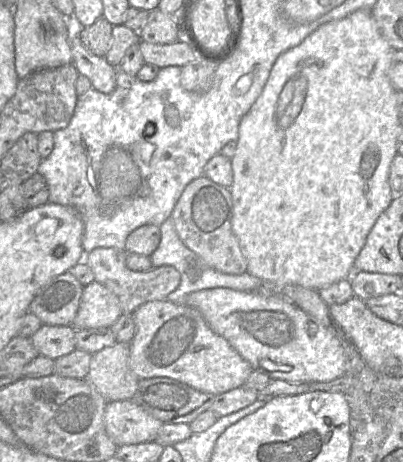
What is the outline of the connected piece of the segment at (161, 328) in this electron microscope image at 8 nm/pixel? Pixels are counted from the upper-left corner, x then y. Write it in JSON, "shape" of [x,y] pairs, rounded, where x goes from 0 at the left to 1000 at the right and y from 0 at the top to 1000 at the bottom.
{"shape":[[[372,652],[342,665],[325,684],[335,699],[335,725],[320,740],[323,797],[345,820],[417,816],[491,846],[543,855],[605,833],[628,803],[561,734],[519,710],[484,667],[424,652]]]}

